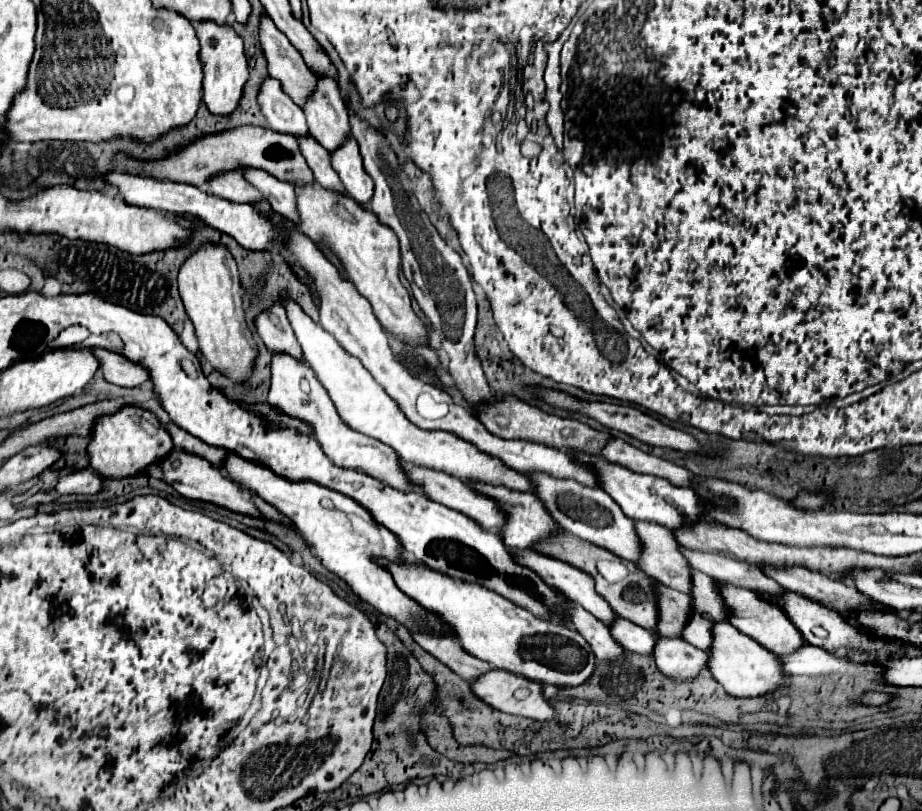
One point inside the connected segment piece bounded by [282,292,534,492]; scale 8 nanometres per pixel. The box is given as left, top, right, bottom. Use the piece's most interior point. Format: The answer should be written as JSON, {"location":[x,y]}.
{"location":[363,404]}

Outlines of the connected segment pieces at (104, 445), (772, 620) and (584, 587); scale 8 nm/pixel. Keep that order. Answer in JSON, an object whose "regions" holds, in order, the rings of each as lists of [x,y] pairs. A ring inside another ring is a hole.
{"regions":[[[[132,404],[132,412],[116,412],[116,414],[100,416],[92,428],[92,436],[88,442],[90,466],[94,470],[98,470],[100,476],[106,476],[106,478],[124,478],[124,476],[138,474],[146,466],[158,462],[170,450],[172,450],[172,438],[170,438],[168,430],[162,426],[162,422],[158,420],[158,416],[136,404]],[[130,414],[140,414],[142,418],[152,422],[158,428],[158,432],[154,436],[146,434],[140,426],[136,426],[130,420]]],[[[722,584],[720,588],[722,588],[722,596],[726,600],[726,606],[730,608],[730,622],[742,634],[754,638],[758,644],[762,644],[764,648],[772,650],[778,656],[794,654],[796,650],[800,650],[804,646],[802,634],[798,632],[798,628],[790,622],[790,618],[786,616],[786,612],[778,604],[772,604],[768,600],[762,600],[756,592],[734,588],[730,584]]],[[[538,550],[518,554],[522,556],[522,564],[530,564],[530,568],[534,568],[534,572],[538,572],[542,580],[546,580],[546,584],[562,588],[562,592],[566,592],[570,600],[574,600],[576,604],[598,616],[598,620],[604,620],[604,624],[612,624],[618,618],[618,614],[610,608],[610,604],[602,600],[602,596],[596,592],[594,578],[588,572],[574,568],[572,564],[562,562],[558,558],[546,556]]]]}

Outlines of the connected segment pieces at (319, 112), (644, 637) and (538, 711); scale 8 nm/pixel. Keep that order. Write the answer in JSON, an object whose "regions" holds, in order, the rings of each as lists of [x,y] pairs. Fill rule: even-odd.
{"regions":[[[[314,76],[316,90],[306,98],[302,110],[308,120],[310,134],[322,140],[324,148],[338,148],[342,144],[342,136],[350,132],[348,112],[344,108],[344,100],[340,98],[338,86],[332,76]]],[[[618,618],[610,628],[614,630],[614,638],[618,640],[618,644],[622,642],[626,650],[638,652],[638,654],[644,654],[644,656],[654,654],[658,630],[642,628],[642,626],[634,624],[630,620],[624,620],[624,618]]],[[[492,670],[484,676],[480,676],[476,682],[472,682],[472,690],[474,690],[474,694],[478,694],[478,698],[486,700],[486,704],[490,704],[492,708],[498,708],[506,714],[532,718],[536,722],[550,722],[556,718],[552,704],[546,700],[546,696],[542,692],[542,684],[528,680],[524,676],[518,676],[518,674],[512,674],[506,670]]]]}

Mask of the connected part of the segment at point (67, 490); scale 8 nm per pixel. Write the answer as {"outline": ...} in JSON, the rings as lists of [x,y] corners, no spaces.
{"outline":[[[88,468],[64,474],[56,484],[58,494],[96,494],[100,488],[102,480]]]}

